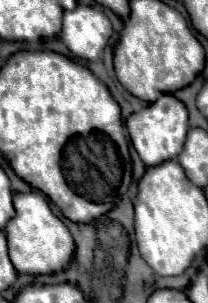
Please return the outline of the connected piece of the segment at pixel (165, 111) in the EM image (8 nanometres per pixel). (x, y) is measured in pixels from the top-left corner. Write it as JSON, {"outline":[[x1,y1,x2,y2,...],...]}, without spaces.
{"outline":[[162,94,154,104,142,108,140,112,134,112,126,120,126,128,128,128,130,140,136,148,136,152,140,154,142,162,146,166,158,166,160,162,172,160,178,156,178,152,182,152,184,138,190,128,188,126,188,108,174,94]]}

